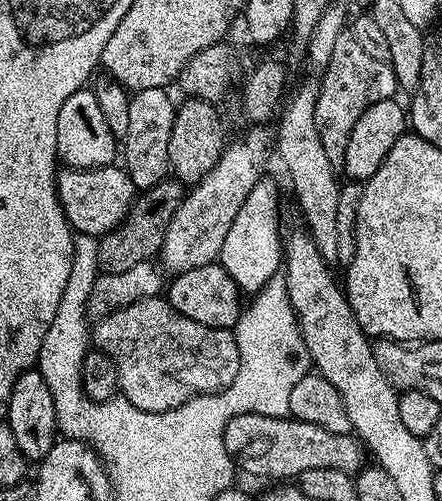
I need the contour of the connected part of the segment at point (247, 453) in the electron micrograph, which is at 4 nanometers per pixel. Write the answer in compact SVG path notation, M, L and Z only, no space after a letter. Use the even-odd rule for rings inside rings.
M239 411L235 413L231 420L229 420L224 427L224 447L228 451L229 456L234 459L236 466L255 476L255 477L269 477L275 479L274 481L287 481L301 476L303 471L307 470L339 470L344 473L353 475L358 472L359 464L357 465L358 453L355 451L357 448L357 441L354 436L346 435L343 433L328 432L325 428L319 427L318 424L309 424L306 421L299 421L297 418L290 418L282 415L282 417L275 417L273 415L263 415L261 413L245 413L246 411Z

